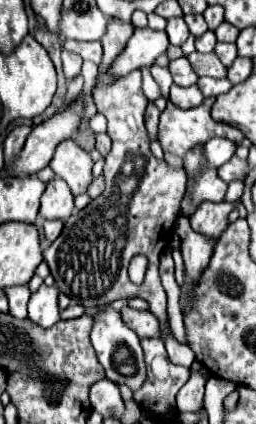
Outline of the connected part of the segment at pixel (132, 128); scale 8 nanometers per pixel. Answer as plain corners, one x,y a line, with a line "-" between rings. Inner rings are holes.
139,70
115,80
111,86
95,88
93,100
97,112
107,118
107,134
113,144
103,170
107,186
99,198
67,220
59,238
43,250
43,258
59,290
75,304
95,308
119,298
143,298
149,302
149,310
159,318
163,328
167,322
167,296
159,278
159,256
167,240
171,240
179,202
185,194
187,174
183,168
171,168
165,160
157,160
149,150
143,120
147,98
141,90
-
137,254
149,260
141,284
133,284
127,274
129,262

